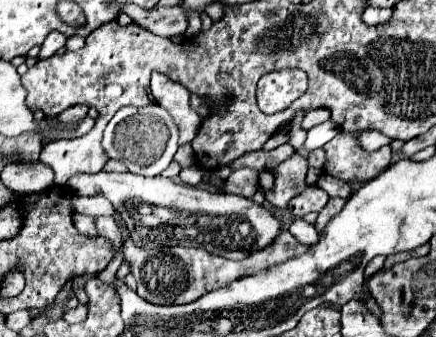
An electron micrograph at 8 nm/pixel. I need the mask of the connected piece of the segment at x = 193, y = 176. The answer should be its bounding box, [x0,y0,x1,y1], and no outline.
[180,167,200,185]

